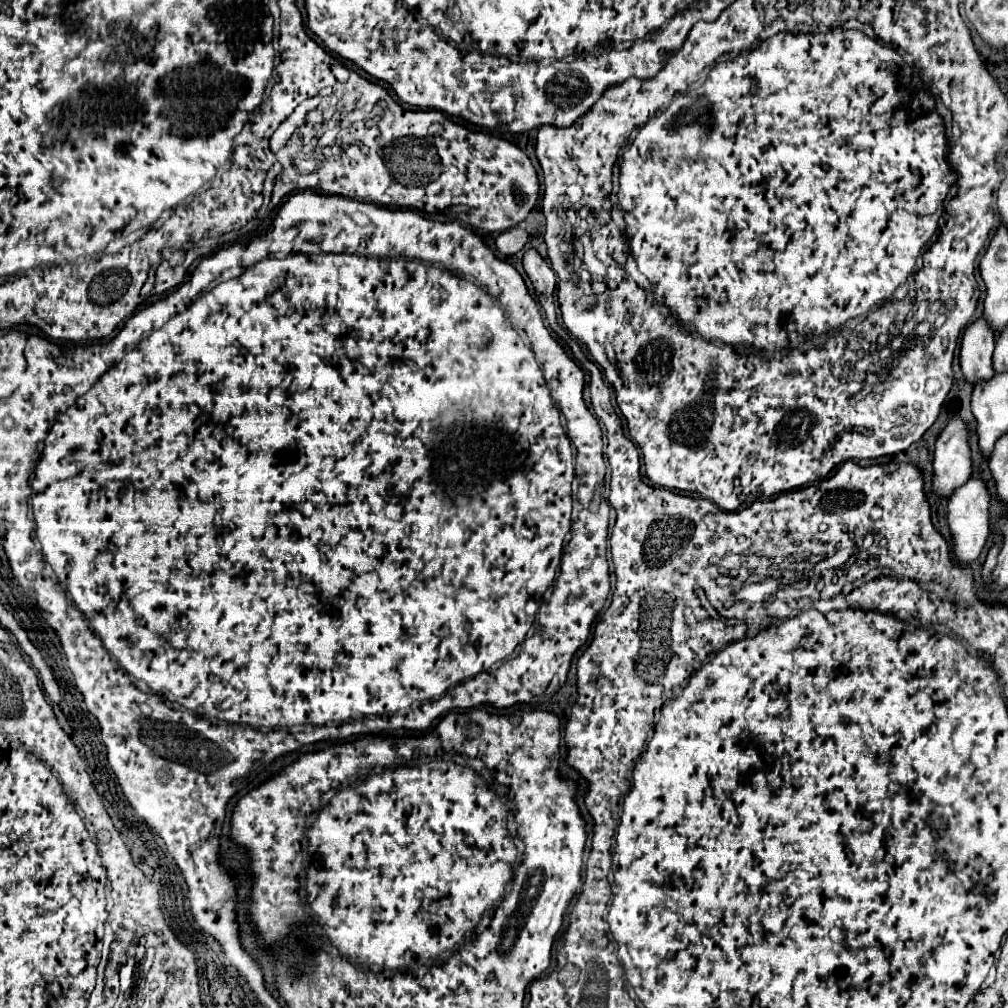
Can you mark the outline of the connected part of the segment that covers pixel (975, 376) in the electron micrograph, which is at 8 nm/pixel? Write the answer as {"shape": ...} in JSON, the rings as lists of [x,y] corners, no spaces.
{"shape":[[[974,321],[962,335],[960,343],[960,369],[972,387],[980,381],[988,381],[994,375],[992,369],[992,351],[994,351],[994,333],[986,321]]]}

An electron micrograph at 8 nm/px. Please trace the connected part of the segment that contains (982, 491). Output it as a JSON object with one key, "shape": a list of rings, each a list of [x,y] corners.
{"shape":[[[970,479],[966,485],[962,485],[962,489],[956,489],[956,493],[948,501],[948,527],[952,533],[952,551],[962,565],[970,565],[972,561],[976,561],[986,545],[990,533],[988,507],[990,493],[980,479]]]}

